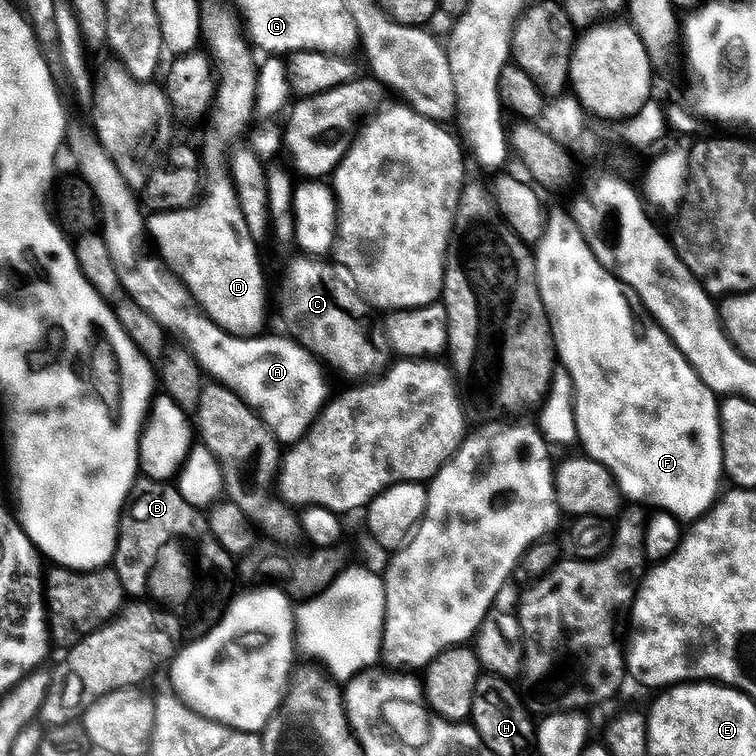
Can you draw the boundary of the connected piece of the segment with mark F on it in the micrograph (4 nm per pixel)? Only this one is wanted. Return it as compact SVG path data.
M549 211L539 244L534 248L534 259L536 261L536 281L542 302L546 306L548 320L552 324L552 337L556 339L556 355L563 371L570 374L574 389L574 403L576 406L576 435L579 447L586 453L589 460L597 460L610 474L616 477L620 485L621 496L640 506L653 504L661 513L668 513L680 522L695 522L712 509L721 495L720 480L725 479L724 474L724 451L722 450L722 438L720 437L720 405L717 393L711 392L709 388L698 378L698 374L690 366L690 362L680 353L678 346L671 340L663 328L655 322L648 325L639 324L636 321L636 312L632 309L633 301L623 284L613 272L608 272L598 262L594 250L586 242L586 238L580 232L580 227L572 219L567 211Z

